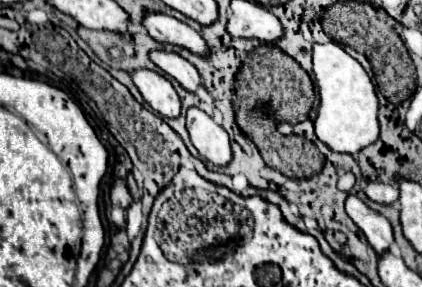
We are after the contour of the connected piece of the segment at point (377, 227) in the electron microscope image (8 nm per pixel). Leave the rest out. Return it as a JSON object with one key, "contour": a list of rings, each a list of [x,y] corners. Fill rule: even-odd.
{"contour":[[[350,195],[346,199],[346,213],[352,217],[352,221],[360,227],[360,231],[366,235],[368,243],[372,245],[372,249],[378,255],[384,255],[392,243],[394,243],[394,235],[392,235],[392,225],[388,223],[388,219],[384,219],[382,215],[370,211],[358,197]]]}

